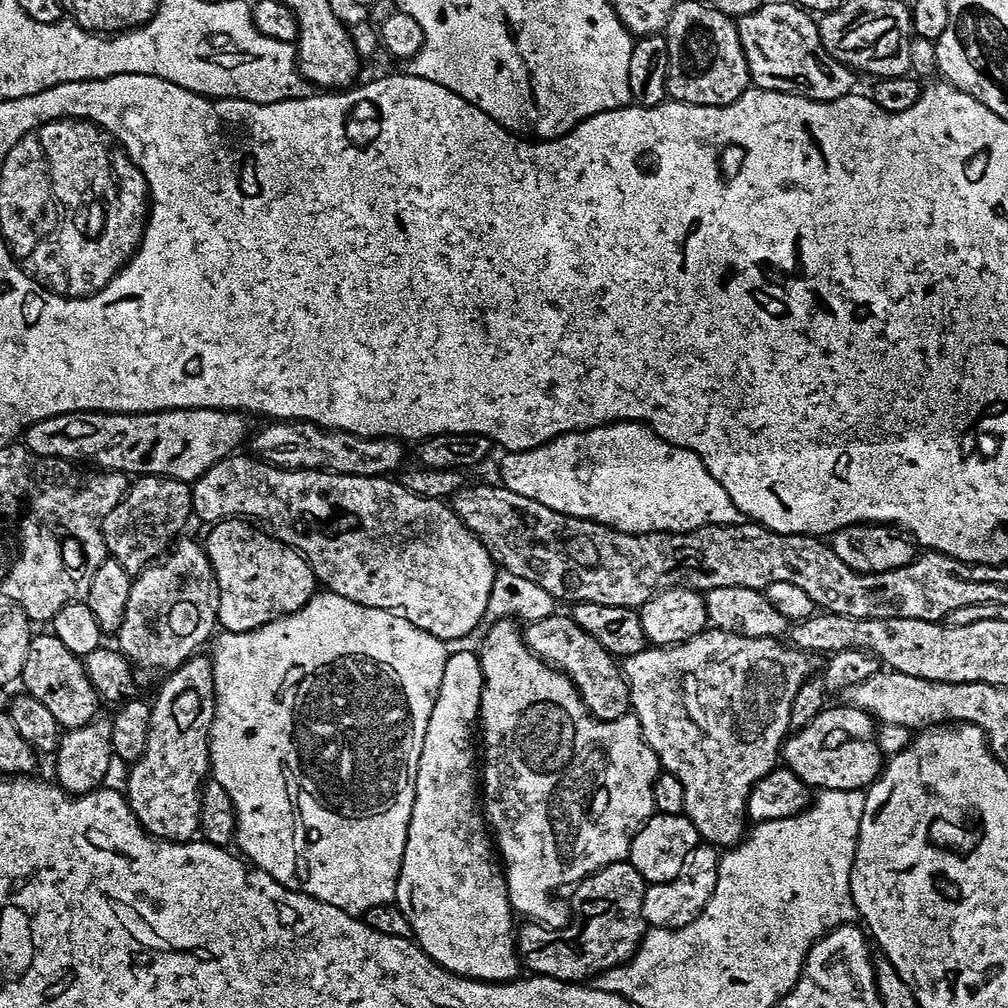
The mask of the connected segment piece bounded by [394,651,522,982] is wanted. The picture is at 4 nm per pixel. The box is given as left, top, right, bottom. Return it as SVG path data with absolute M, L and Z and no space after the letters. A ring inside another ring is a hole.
M453 651L449 655L446 670L442 670L442 686L438 690L434 710L430 710L426 734L420 742L414 804L394 904L408 919L415 943L431 963L455 972L461 978L483 973L480 971L488 968L487 979L503 982L521 975L522 961L514 939L514 911L508 900L507 882L494 859L494 848L478 799L478 752L472 749L472 734L474 738L483 684L480 657L475 651Z

